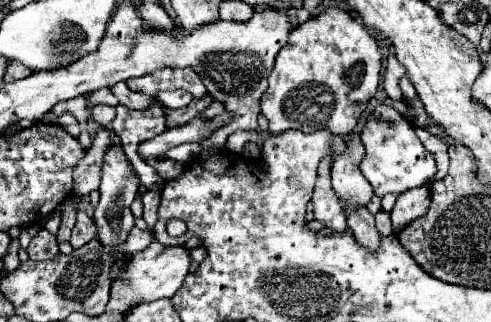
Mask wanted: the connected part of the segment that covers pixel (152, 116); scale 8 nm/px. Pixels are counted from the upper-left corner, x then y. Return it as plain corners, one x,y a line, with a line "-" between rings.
117,105
117,117
111,127
119,133
122,149
129,161
133,158
133,153
137,153
138,145
143,143
143,139
153,139
155,135
165,131
165,113
163,107
139,113

